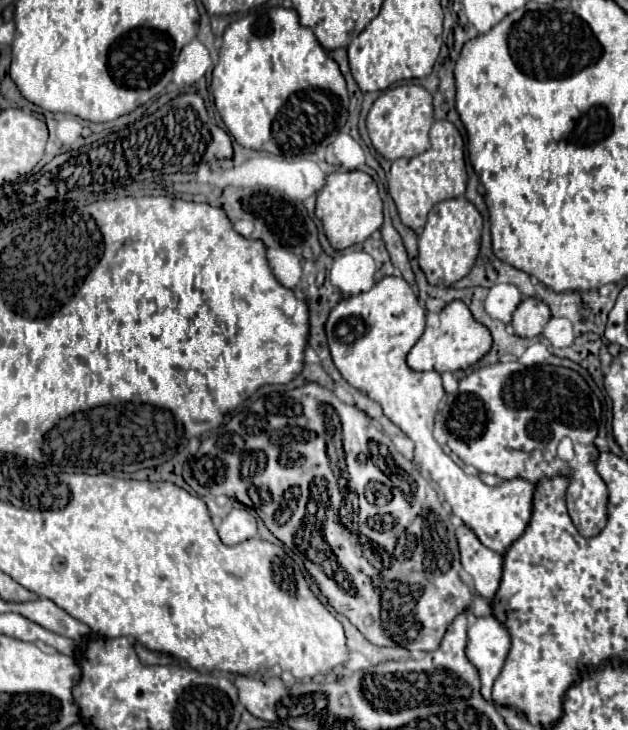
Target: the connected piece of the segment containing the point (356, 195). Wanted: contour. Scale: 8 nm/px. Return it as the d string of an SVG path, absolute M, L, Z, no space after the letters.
M335 171L327 175L323 189L317 195L315 215L323 221L329 243L343 251L355 243L363 243L373 231L381 229L383 203L377 191L377 183L363 171Z

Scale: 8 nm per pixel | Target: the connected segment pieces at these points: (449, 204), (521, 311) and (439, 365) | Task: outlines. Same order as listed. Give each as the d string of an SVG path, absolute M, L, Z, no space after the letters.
M465 197L441 201L429 211L427 225L419 237L419 265L425 271L427 281L431 285L449 287L471 271L479 253L481 229L483 217L475 209L475 205Z
M525 297L513 315L513 329L519 337L539 337L551 319L549 305L537 297Z
M451 301L441 313L439 327L427 327L423 337L407 355L407 365L413 371L459 371L475 365L491 349L491 333L485 325L475 321L463 301Z

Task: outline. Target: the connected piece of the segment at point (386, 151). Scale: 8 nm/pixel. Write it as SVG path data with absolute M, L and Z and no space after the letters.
M397 85L379 95L367 115L367 131L377 153L395 161L399 157L415 157L429 147L429 129L433 125L433 97L421 85Z

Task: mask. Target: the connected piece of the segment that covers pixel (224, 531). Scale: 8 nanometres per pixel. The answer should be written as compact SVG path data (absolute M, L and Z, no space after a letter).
M233 509L219 525L219 537L225 545L237 545L257 535L257 521L245 509Z

